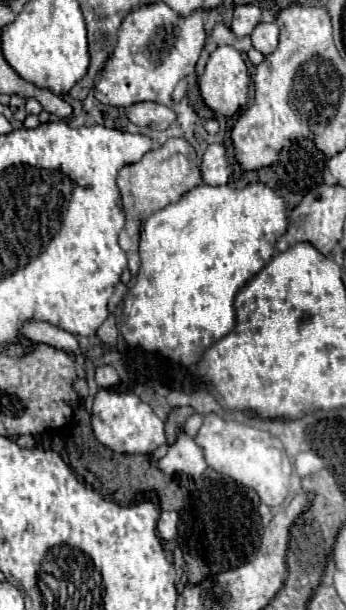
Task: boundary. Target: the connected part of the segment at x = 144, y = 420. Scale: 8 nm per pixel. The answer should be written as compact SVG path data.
M100 388L92 404L92 430L100 444L112 448L114 452L142 454L154 452L166 442L164 422L154 414L154 410L142 402L134 392L120 392L114 388Z

